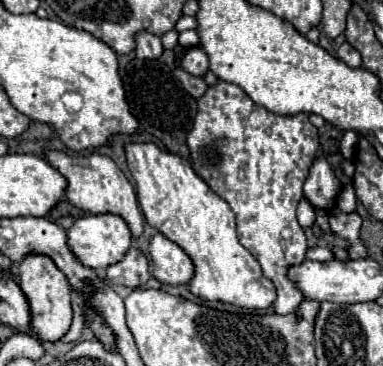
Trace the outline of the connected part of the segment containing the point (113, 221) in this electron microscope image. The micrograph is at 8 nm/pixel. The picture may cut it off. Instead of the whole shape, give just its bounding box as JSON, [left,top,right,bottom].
[67,214,133,270]

